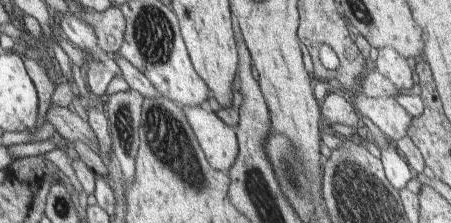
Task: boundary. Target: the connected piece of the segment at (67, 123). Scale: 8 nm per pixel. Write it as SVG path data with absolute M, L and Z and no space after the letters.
M50 105L46 120L50 121L61 136L70 141L85 142L99 154L97 137L88 122L71 112L68 107Z

